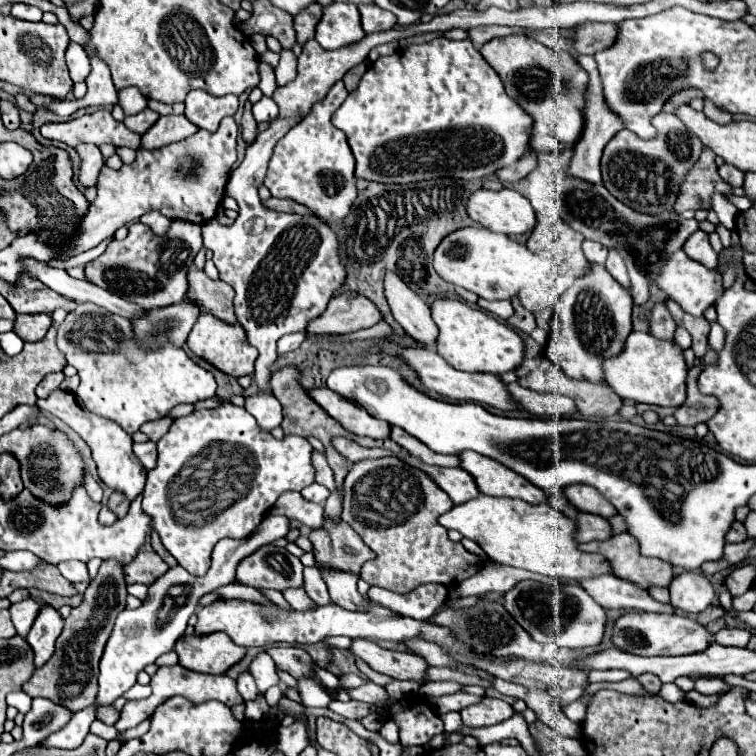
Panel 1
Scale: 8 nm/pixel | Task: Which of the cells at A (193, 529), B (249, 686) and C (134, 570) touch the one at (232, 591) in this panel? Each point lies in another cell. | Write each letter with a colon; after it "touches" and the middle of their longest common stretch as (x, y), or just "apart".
A: apart
B: apart
C: apart

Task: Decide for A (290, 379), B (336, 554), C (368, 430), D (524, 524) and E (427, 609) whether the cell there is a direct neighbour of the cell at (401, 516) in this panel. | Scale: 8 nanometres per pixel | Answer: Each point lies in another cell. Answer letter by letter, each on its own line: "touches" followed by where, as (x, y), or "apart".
A: touches (342, 494)
B: touches (362, 542)
C: apart
D: touches (440, 515)
E: touches (411, 590)

